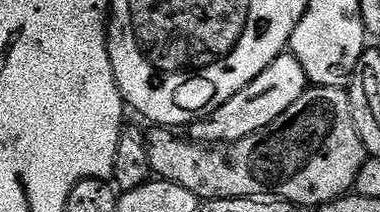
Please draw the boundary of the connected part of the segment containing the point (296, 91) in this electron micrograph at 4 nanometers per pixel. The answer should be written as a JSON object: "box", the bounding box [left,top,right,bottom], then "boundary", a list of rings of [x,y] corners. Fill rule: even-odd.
{"box":[188,53,308,145],"boundary":[[[289,53],[278,55],[276,61],[272,61],[272,65],[268,65],[268,69],[264,69],[264,73],[256,77],[256,81],[244,85],[244,89],[240,89],[236,97],[228,97],[228,101],[224,101],[220,109],[190,124],[188,138],[191,143],[207,145],[238,143],[244,137],[272,125],[272,121],[276,121],[276,117],[284,113],[284,109],[296,105],[296,101],[300,101],[300,97],[307,90],[308,80],[304,73],[304,65],[300,65],[295,55]]]}

